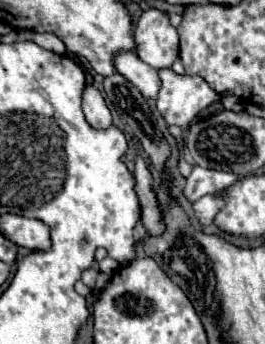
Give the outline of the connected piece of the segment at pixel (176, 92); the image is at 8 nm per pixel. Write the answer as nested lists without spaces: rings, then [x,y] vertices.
[[[161,70],[159,78],[161,78],[161,88],[157,94],[157,110],[161,112],[161,116],[169,126],[187,128],[201,110],[219,100],[219,94],[211,90],[207,82],[201,82],[201,78],[197,76],[179,76],[173,70]]]

